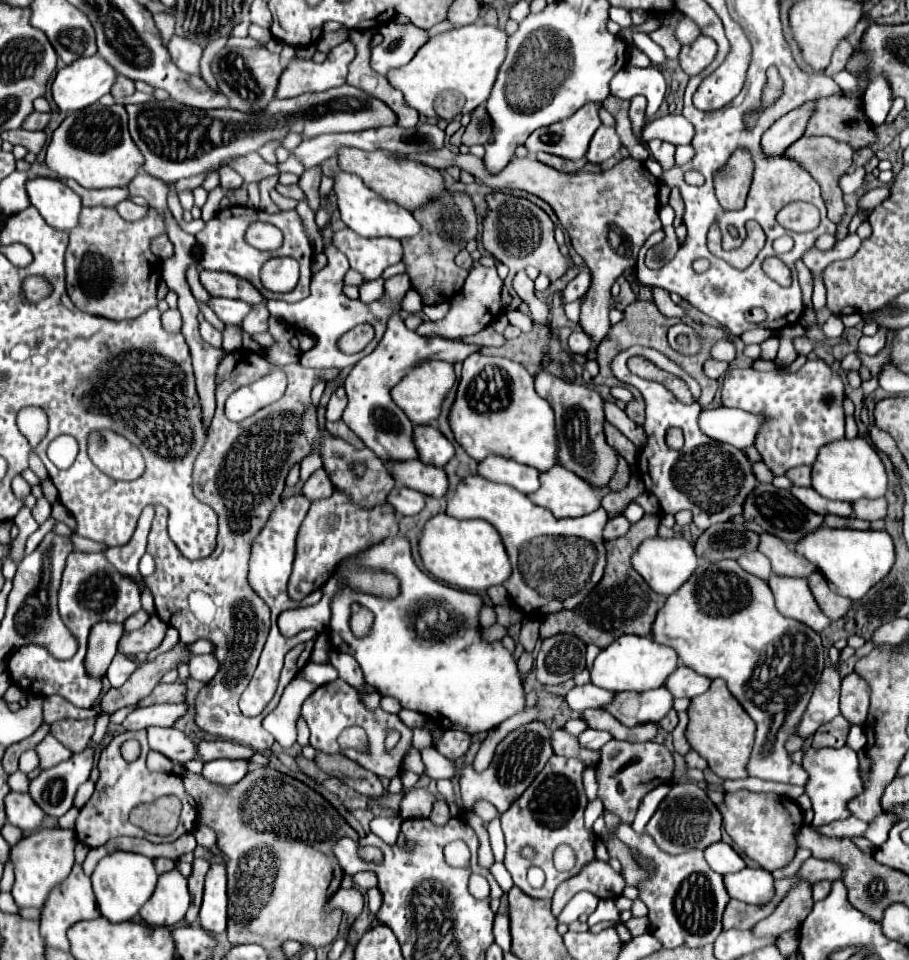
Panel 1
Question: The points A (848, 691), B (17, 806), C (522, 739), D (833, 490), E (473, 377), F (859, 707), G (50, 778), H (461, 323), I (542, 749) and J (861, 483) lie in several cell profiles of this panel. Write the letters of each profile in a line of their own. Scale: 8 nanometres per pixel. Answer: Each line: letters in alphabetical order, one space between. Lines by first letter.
A F
B
C I
D J
E
G
H

